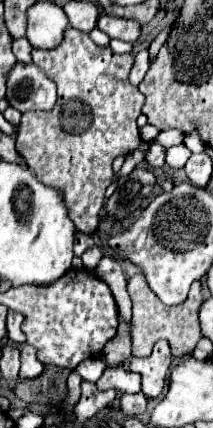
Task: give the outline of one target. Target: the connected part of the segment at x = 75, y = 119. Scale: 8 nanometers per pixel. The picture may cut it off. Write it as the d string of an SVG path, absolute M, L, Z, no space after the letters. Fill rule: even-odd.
M68 27L58 47L32 49L32 61L56 81L58 101L52 111L22 115L16 151L40 181L62 191L76 229L92 235L98 229L106 189L114 181L112 161L142 143L136 119L144 95L128 81L134 55L116 55L110 47L100 47L86 33Z

